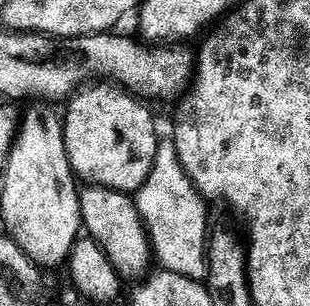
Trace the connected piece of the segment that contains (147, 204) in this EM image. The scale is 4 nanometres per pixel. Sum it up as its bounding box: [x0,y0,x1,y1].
[134,139,210,277]

